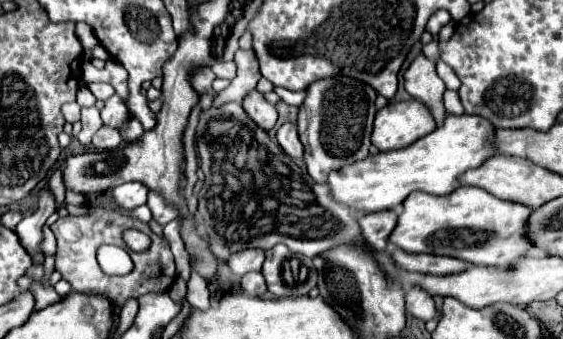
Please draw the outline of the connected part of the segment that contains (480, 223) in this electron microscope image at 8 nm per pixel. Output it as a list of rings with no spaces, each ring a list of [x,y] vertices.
[[[465,185],[457,189],[457,193],[451,193],[449,197],[433,197],[427,193],[411,193],[403,201],[403,213],[399,215],[399,223],[395,231],[391,233],[389,241],[397,247],[401,247],[407,253],[431,253],[431,255],[447,255],[461,259],[471,265],[485,265],[485,267],[511,267],[517,259],[525,257],[527,251],[533,247],[533,243],[527,237],[527,221],[533,209],[521,203],[503,201],[491,193],[487,193],[481,187]]]

